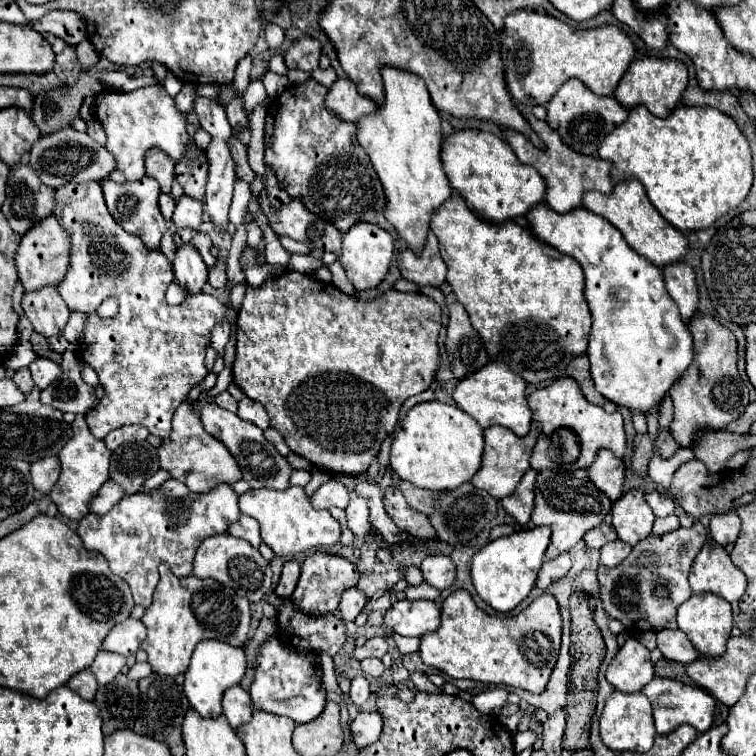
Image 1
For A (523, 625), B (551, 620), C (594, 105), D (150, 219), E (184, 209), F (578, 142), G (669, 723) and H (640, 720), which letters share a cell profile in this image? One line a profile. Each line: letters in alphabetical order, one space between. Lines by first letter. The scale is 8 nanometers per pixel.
A B
C F
D
E
G
H

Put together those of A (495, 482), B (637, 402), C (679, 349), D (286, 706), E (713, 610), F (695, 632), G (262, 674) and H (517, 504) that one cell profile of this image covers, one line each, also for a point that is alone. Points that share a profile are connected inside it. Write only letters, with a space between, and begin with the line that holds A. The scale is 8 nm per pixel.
A
B C
D G
E F
H

